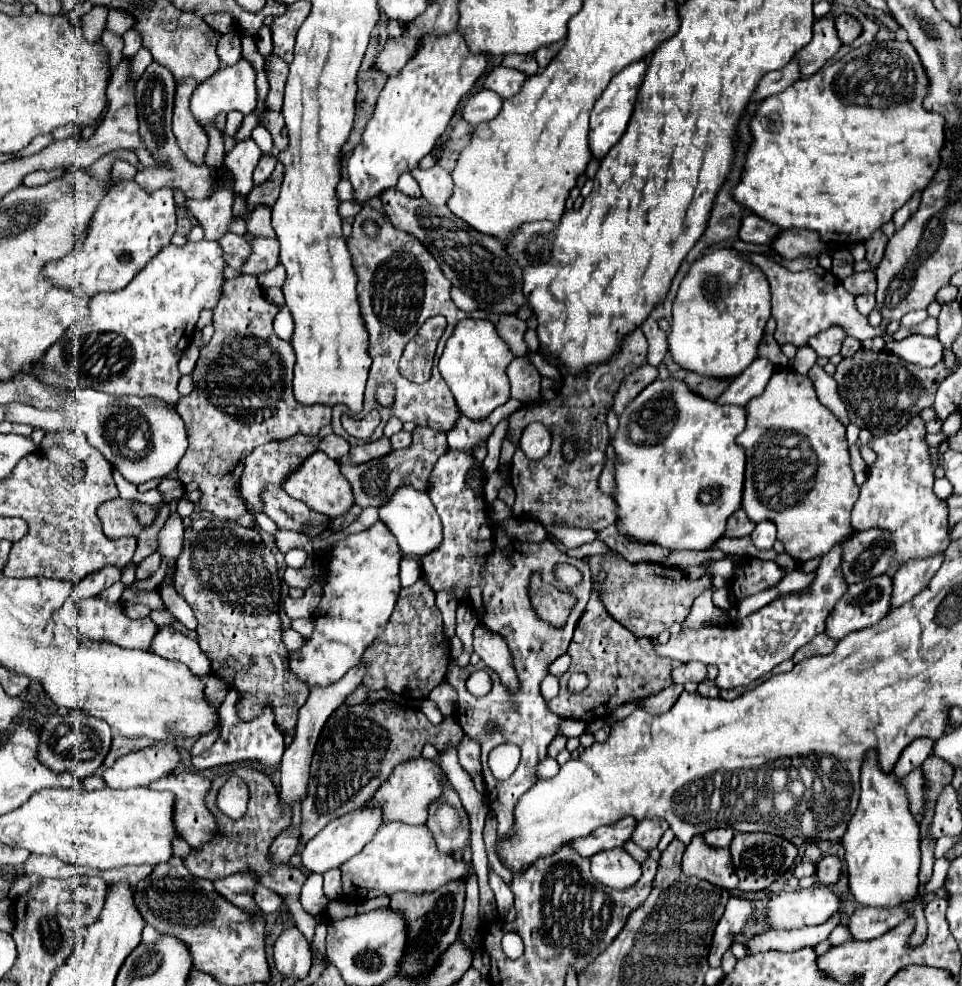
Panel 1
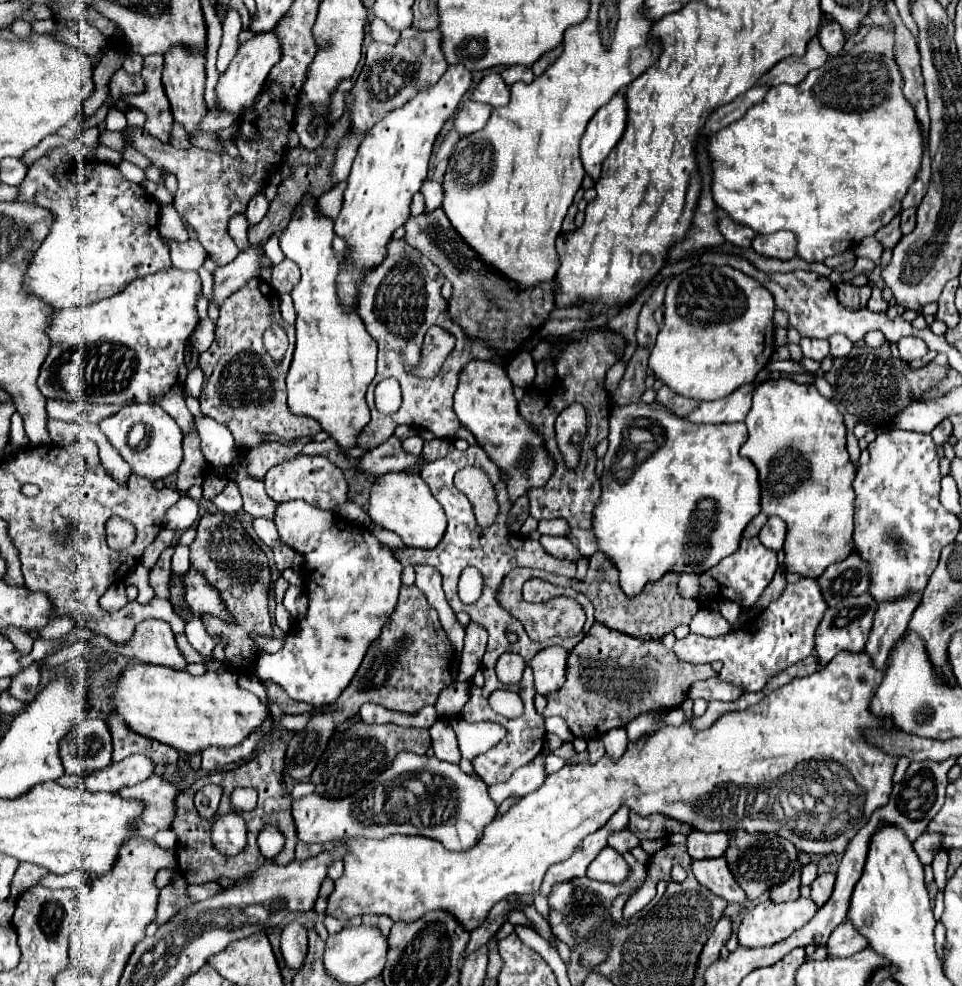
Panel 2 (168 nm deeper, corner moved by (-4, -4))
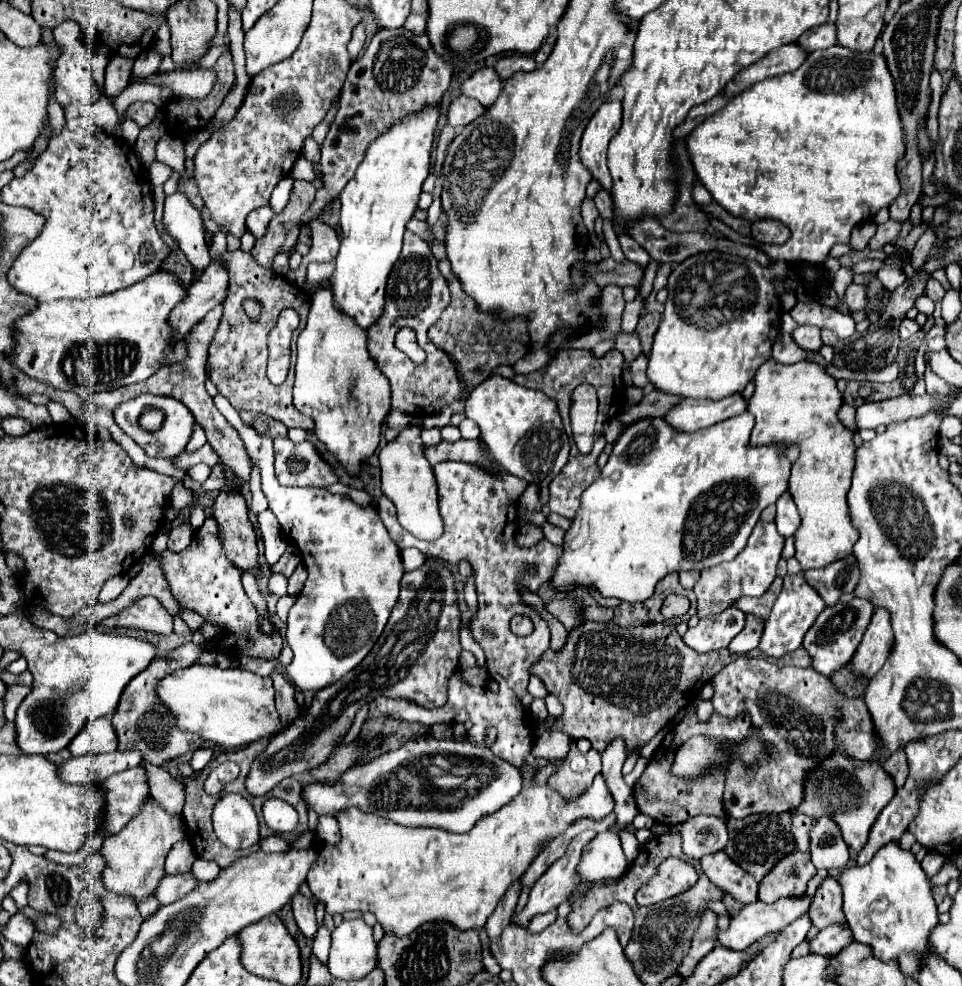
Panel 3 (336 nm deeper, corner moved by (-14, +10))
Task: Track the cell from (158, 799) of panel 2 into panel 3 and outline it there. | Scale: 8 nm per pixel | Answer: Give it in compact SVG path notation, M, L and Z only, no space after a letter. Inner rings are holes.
M144 766L118 772L116 776L104 780L100 786L106 790L104 820L110 834L118 834L150 798L148 772Z

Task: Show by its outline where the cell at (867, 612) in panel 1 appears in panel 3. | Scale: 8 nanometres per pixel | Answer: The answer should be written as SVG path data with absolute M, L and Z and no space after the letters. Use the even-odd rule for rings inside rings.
M844 596L834 606L824 608L824 612L816 618L816 624L812 624L812 628L808 630L808 636L804 636L804 644L802 644L808 650L808 654L812 656L814 670L822 672L824 676L830 676L832 672L836 672L838 668L848 664L852 660L856 648L860 646L864 632L868 630L872 612L874 612L872 602L866 598L860 598L860 596L850 596L848 600Z

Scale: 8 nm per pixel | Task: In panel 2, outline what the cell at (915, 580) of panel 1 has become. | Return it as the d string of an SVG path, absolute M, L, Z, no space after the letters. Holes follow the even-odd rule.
M906 594L904 598L898 598L894 602L878 604L878 610L874 614L874 626L864 646L864 652L870 656L872 666L876 670L886 668L888 654L896 638L900 638L900 634L906 632L912 612L916 610L918 604L920 604L920 594Z

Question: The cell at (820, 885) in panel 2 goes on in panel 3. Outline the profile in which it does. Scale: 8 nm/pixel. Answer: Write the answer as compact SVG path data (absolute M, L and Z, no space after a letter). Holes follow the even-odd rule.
M828 876L820 884L820 888L818 888L818 892L812 900L812 906L808 910L808 916L818 930L822 930L822 928L826 928L828 924L834 924L834 922L844 922L842 888L840 888L836 878Z

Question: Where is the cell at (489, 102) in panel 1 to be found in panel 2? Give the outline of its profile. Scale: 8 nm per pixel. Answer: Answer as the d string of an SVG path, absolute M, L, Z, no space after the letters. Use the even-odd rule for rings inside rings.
M464 100L454 116L454 128L460 136L464 134L472 134L478 132L486 126L488 118L490 118L492 106L490 104L480 104L480 102L470 102Z

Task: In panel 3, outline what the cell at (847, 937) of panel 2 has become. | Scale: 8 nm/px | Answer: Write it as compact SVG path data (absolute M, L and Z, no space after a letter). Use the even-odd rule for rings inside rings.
M848 922L842 924L830 924L828 928L822 928L814 940L810 940L814 954L836 954L842 948L846 948L854 940L852 930L848 928Z

